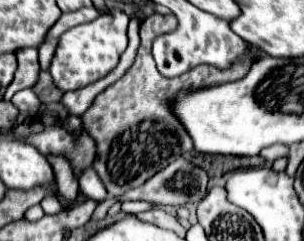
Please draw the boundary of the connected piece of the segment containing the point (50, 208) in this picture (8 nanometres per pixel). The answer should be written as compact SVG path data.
M46 196L46 200L42 200L40 206L42 206L42 210L46 214L58 214L62 210L62 204L60 204L60 200L56 196Z

